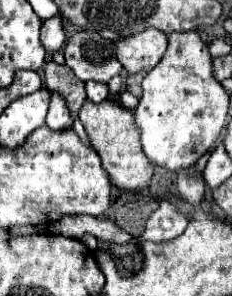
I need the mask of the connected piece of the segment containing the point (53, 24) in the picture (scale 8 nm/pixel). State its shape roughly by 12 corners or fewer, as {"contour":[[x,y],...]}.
{"contour":[[60,16],[42,22],[40,38],[48,52],[64,46]]}

